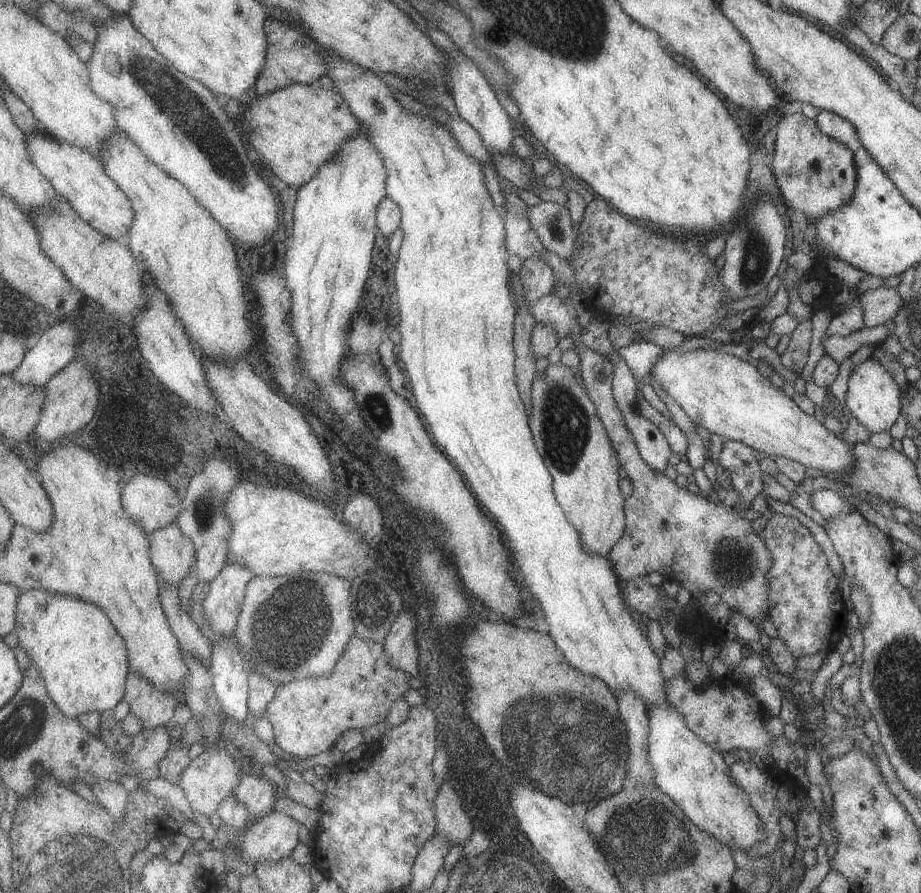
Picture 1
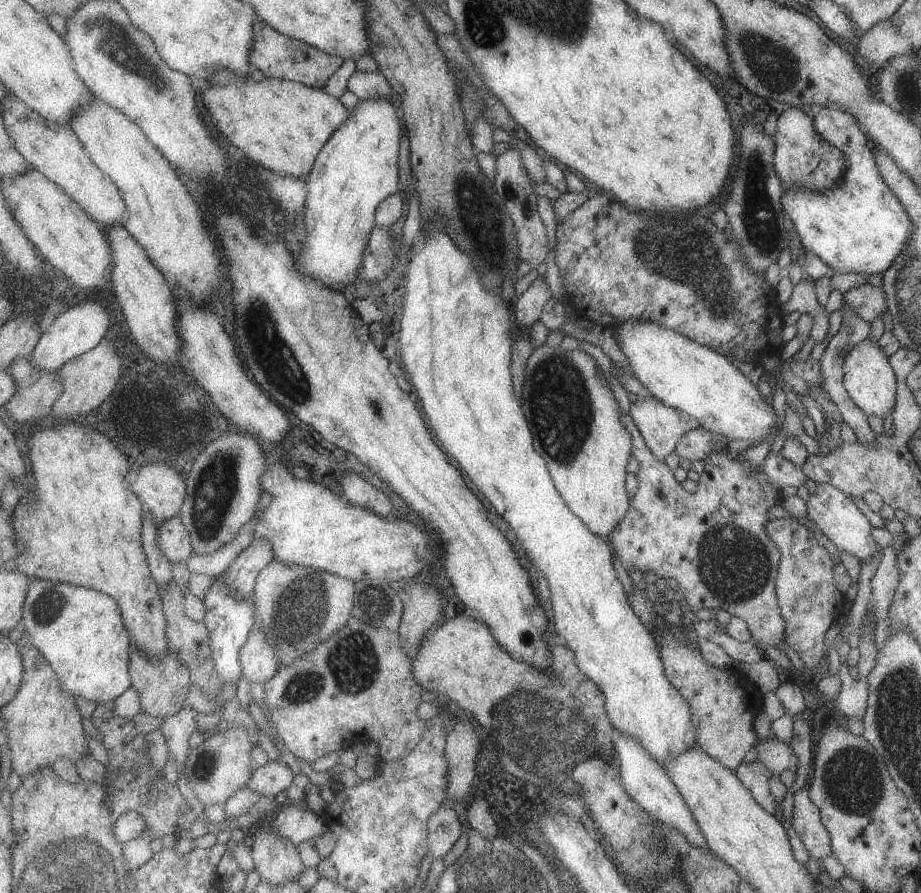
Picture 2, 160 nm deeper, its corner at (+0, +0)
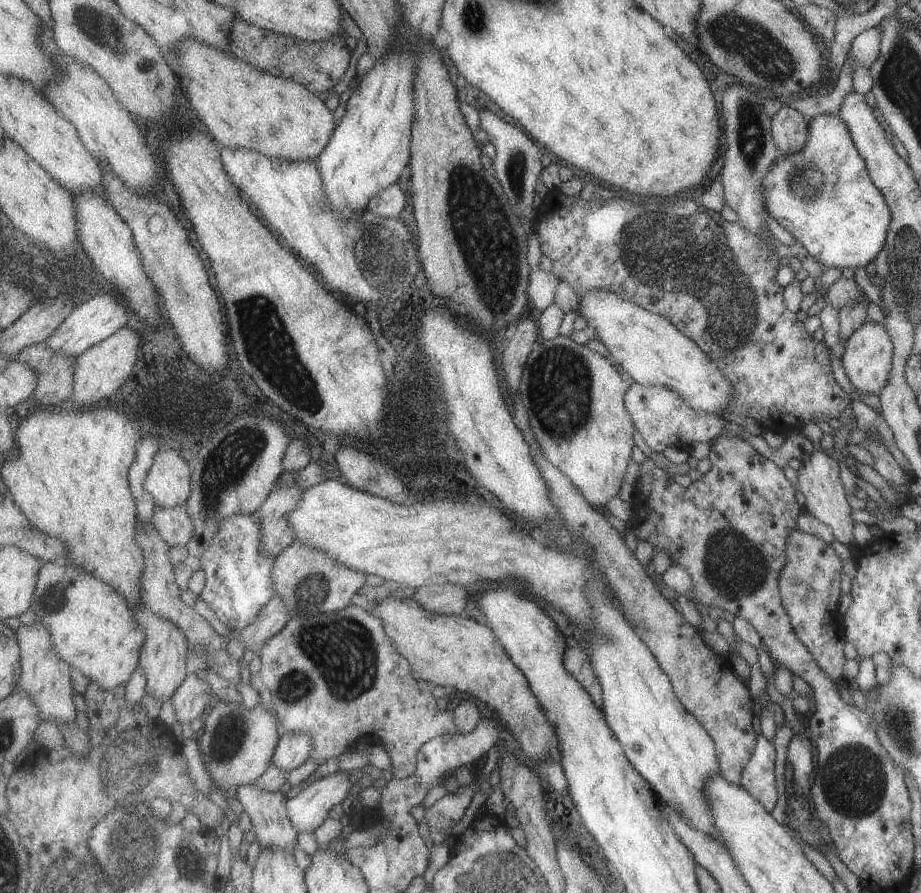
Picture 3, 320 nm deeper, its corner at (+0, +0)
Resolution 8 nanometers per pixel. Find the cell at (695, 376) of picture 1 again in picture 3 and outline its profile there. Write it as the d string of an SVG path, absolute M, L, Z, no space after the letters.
M589 289L578 300L575 310L577 315L585 318L586 326L591 327L596 338L601 341L610 354L613 362L621 366L623 372L640 385L661 385L678 392L686 403L703 414L713 413L720 416L724 406L732 397L731 385L719 372L715 363L692 340L681 334L666 318L641 308L638 304L622 299L607 289Z

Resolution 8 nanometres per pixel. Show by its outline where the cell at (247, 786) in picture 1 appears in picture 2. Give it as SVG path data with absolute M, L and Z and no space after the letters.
M277 758L257 766L249 781L249 786L263 796L273 798L277 792L287 790L293 784L295 772L285 762Z

